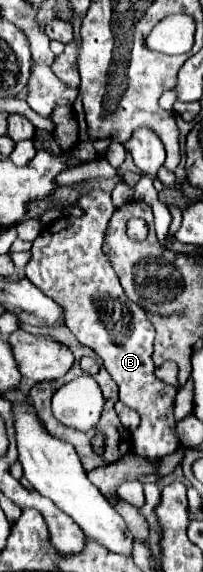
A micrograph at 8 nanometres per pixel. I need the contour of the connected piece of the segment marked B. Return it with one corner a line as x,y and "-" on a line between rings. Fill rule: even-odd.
100,189
88,191
78,203
84,207
86,215
58,219
46,227
32,245
32,257
26,263
24,273
36,287
64,307
66,327
80,343
96,351
106,371
120,387
120,401
140,415
140,425
132,433
134,451
148,459
158,459
180,445
174,427
176,387
154,375
154,327
142,307
124,295
124,289
102,251
104,233
114,213
110,195
-
118,331
126,333
120,335

